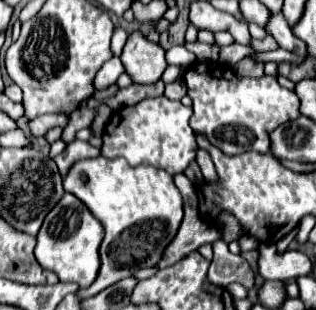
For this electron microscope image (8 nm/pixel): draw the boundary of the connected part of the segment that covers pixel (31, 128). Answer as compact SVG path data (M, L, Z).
M38 115L28 121L28 135L30 137L42 137L54 127L66 127L70 121L68 115Z

